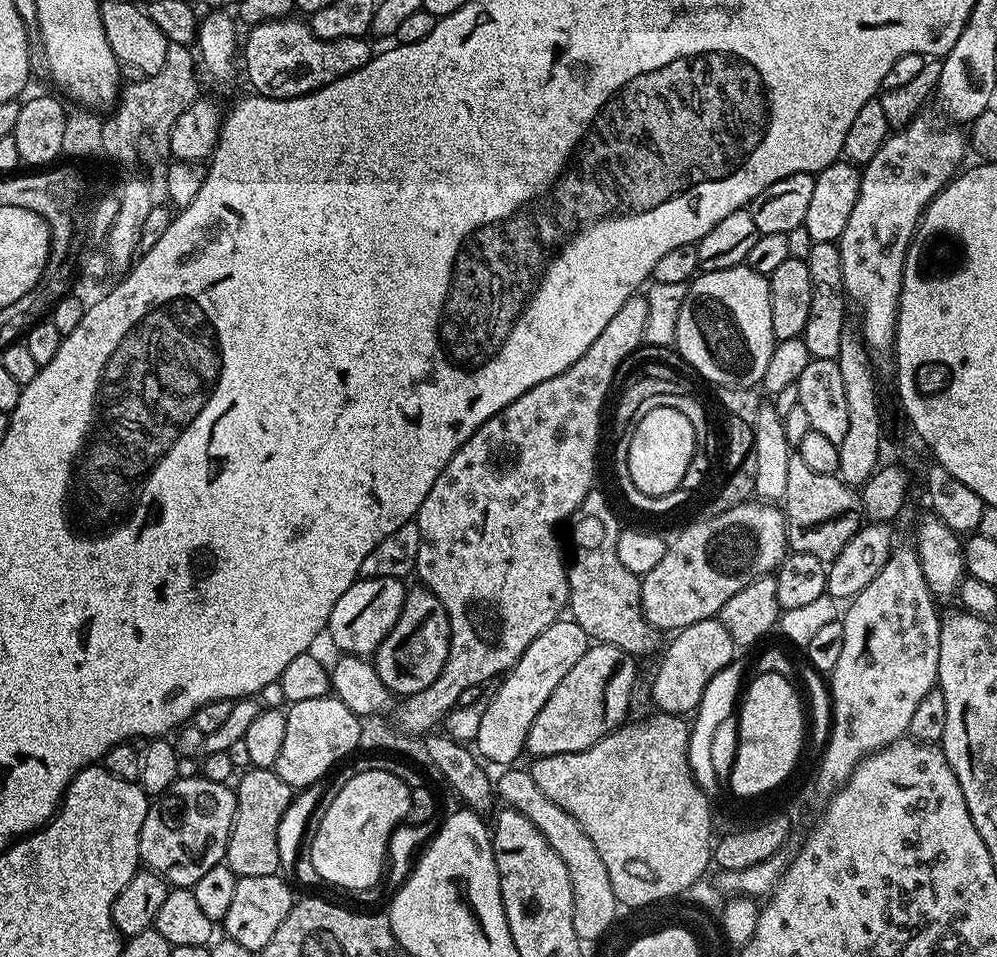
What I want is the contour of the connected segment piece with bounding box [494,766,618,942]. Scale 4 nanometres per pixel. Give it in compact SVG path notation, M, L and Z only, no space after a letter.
M508 766L501 772L504 773L500 777L497 775L494 780L495 795L499 799L501 796L507 807L525 815L545 836L546 842L558 852L566 864L573 886L574 930L580 940L599 941L599 936L616 920L618 901L610 886L610 874L606 874L602 857L598 855L598 850L594 850L594 842L590 842L586 830L582 830L582 826L578 826L575 818L566 814L558 802L550 802L550 798L538 790L531 771L524 769L523 772L520 766Z

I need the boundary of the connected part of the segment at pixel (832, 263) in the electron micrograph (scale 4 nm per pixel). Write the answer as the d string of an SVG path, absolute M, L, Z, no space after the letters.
M813 243L807 262L812 293L810 294L810 315L806 318L802 339L806 342L806 350L813 360L835 360L842 346L842 330L846 327L844 315L850 312L850 304L844 294L839 243Z

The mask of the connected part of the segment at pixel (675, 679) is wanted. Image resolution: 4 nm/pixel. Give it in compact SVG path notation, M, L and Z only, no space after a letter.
M719 618L694 622L679 629L671 637L668 649L656 668L656 677L652 680L652 700L659 711L675 716L695 713L702 702L702 694L714 674L730 663L738 652L738 645L730 638L730 630Z

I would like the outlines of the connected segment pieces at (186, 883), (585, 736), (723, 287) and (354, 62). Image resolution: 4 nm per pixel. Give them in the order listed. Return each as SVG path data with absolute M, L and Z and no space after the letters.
M203 776L179 777L154 803L151 803L139 835L141 863L158 873L173 887L192 887L210 867L223 863L227 855L229 834L232 833L233 818L237 810L235 789L228 784L214 782Z
M599 642L589 646L586 654L570 666L570 674L558 682L554 694L546 698L546 706L538 710L538 718L534 718L524 743L527 755L535 758L581 752L594 746L594 742L611 736L629 719L628 707L632 704L632 691L636 688L636 664L637 657L618 646Z
M746 266L727 268L726 270L714 270L713 272L701 271L688 284L686 302L682 302L682 310L678 314L678 330L676 331L675 351L680 351L680 356L701 376L704 380L709 380L712 384L725 384L728 388L752 388L763 381L766 374L766 365L770 363L770 354L774 347L774 337L772 335L772 323L770 322L770 286L768 277L750 270Z
M285 18L271 20L261 24L253 24L247 29L248 37L242 40L242 60L244 56L244 72L252 83L251 91L257 96L266 98L294 98L305 96L338 78L351 72L357 72L366 62L370 62L374 55L374 48L362 36L343 36L337 40L323 40L311 32L309 25L300 20Z

